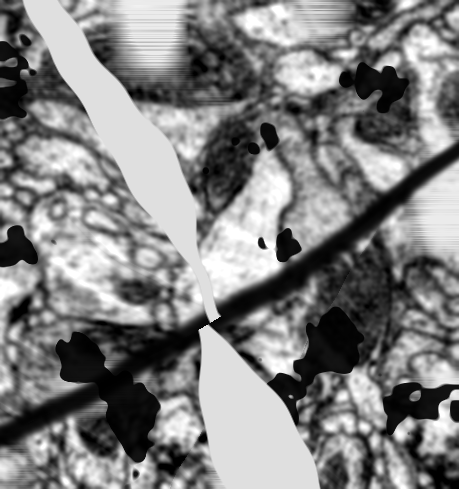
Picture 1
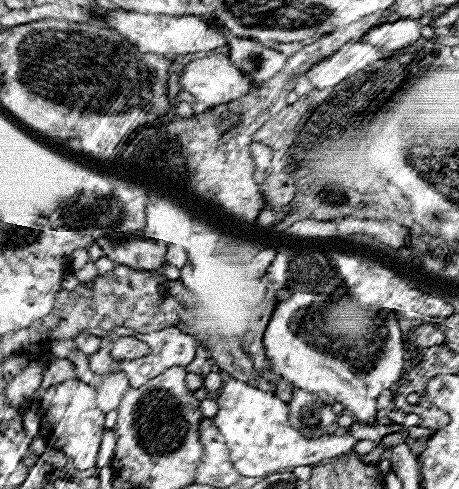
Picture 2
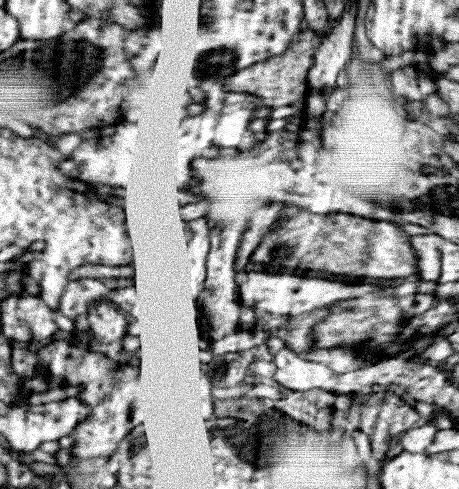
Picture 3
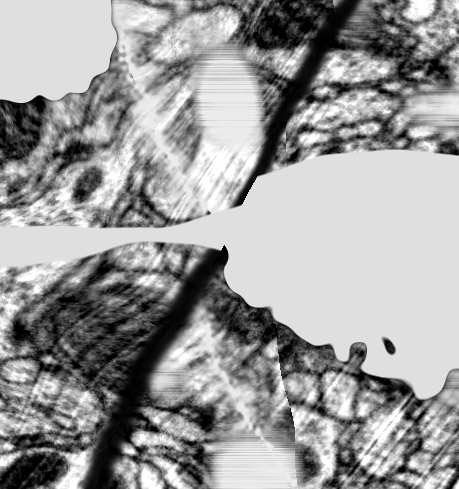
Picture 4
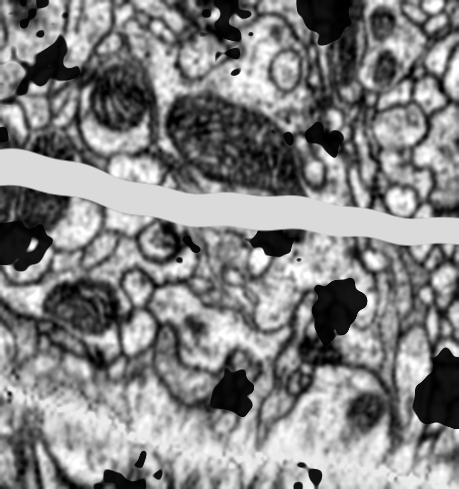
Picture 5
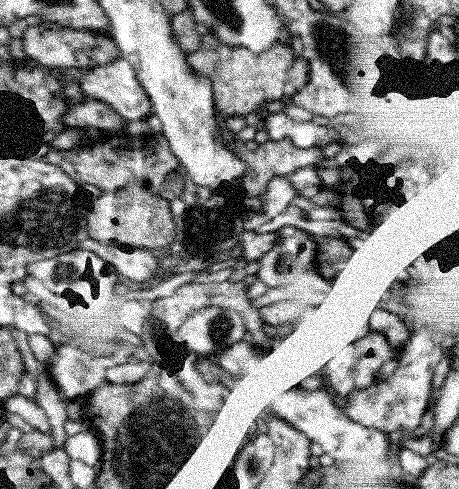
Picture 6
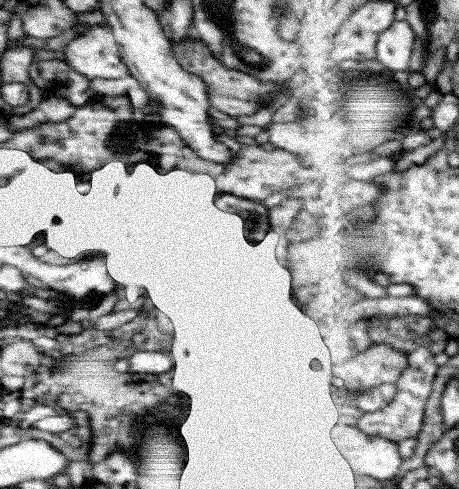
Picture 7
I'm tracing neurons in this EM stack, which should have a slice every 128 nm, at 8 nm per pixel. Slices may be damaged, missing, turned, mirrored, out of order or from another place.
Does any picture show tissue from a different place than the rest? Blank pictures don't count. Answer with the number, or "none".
5

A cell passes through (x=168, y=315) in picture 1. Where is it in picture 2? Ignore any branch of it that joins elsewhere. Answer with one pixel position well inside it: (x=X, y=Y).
(x=177, y=254)

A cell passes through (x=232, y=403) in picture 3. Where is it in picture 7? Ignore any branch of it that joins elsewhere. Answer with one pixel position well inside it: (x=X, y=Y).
(x=162, y=417)

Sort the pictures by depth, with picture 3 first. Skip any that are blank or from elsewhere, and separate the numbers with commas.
3, 7, 6, 4, 1, 2

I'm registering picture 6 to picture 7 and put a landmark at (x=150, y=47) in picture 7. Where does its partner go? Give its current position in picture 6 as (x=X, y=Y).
(x=157, y=50)

